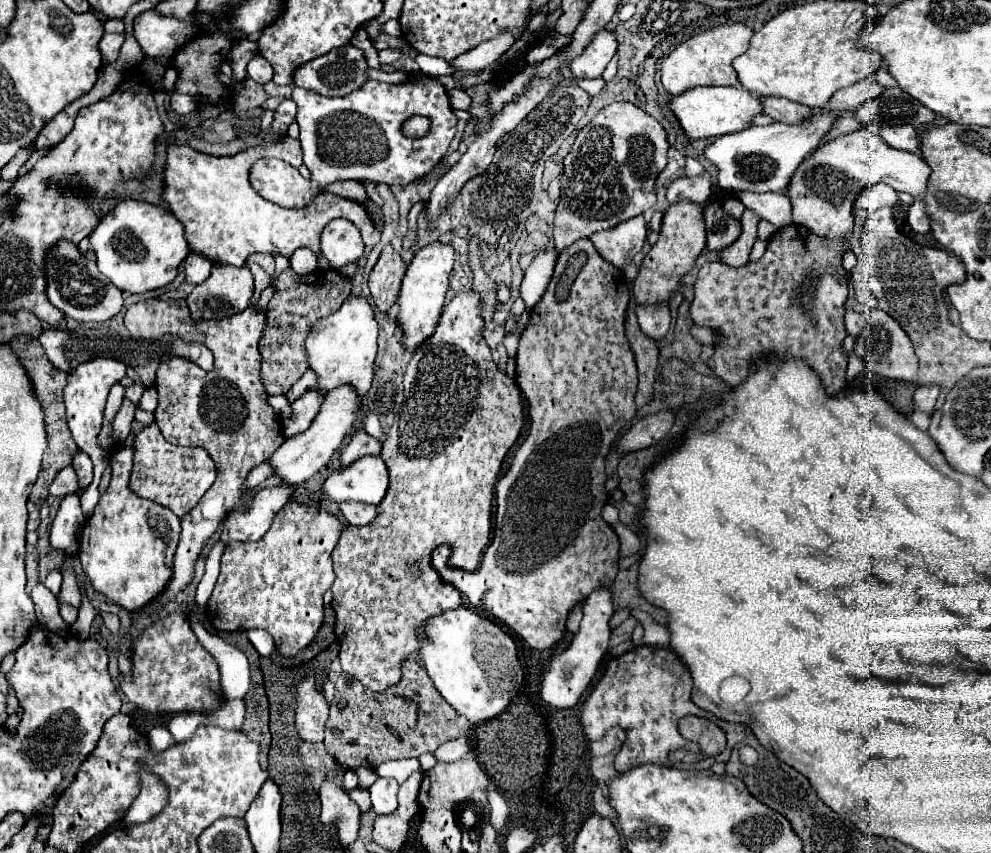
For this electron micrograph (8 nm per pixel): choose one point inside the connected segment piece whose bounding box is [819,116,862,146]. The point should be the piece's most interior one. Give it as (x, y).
(845, 125)

